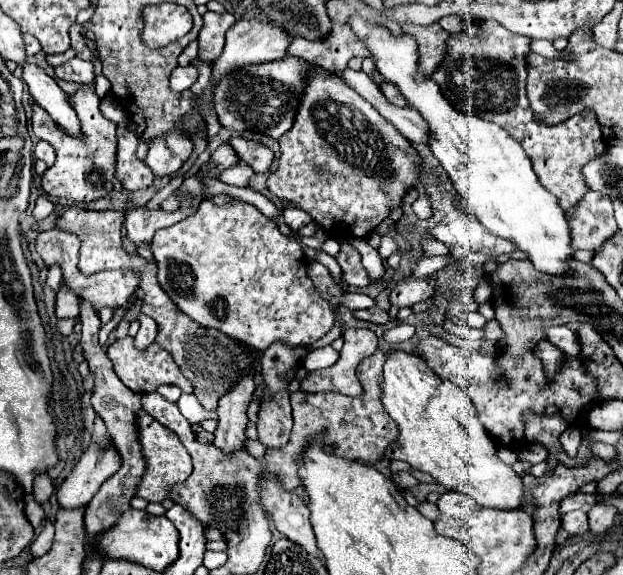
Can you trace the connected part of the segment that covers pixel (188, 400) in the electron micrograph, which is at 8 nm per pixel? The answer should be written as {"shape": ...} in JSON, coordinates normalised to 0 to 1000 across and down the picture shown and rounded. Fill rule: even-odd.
{"shape":[[[292,687],[286,697],[286,708],[292,715],[292,722],[305,732],[305,736],[321,736],[327,729],[350,729],[347,715],[331,715],[318,699],[313,687]]]}

